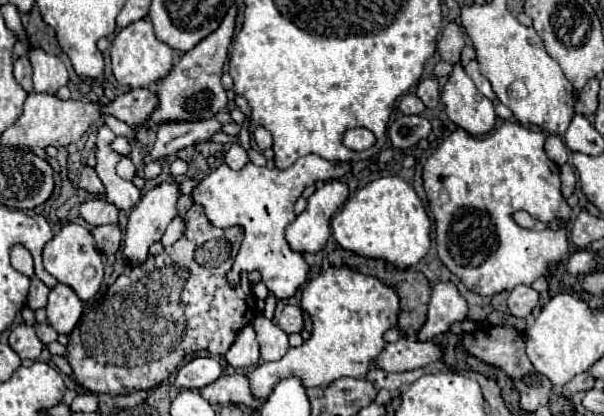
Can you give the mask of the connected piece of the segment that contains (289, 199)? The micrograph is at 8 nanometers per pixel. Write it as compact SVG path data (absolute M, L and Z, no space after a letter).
M307 155L295 161L287 169L267 169L247 163L243 169L233 171L225 163L213 169L193 191L195 203L205 207L207 219L217 227L241 225L245 239L235 257L231 279L239 277L241 271L259 271L263 283L277 299L289 299L307 281L309 265L301 251L293 251L285 239L285 229L295 221L293 205L301 197L307 185L319 181L319 177L339 179L349 171L349 163L331 163L319 155Z

